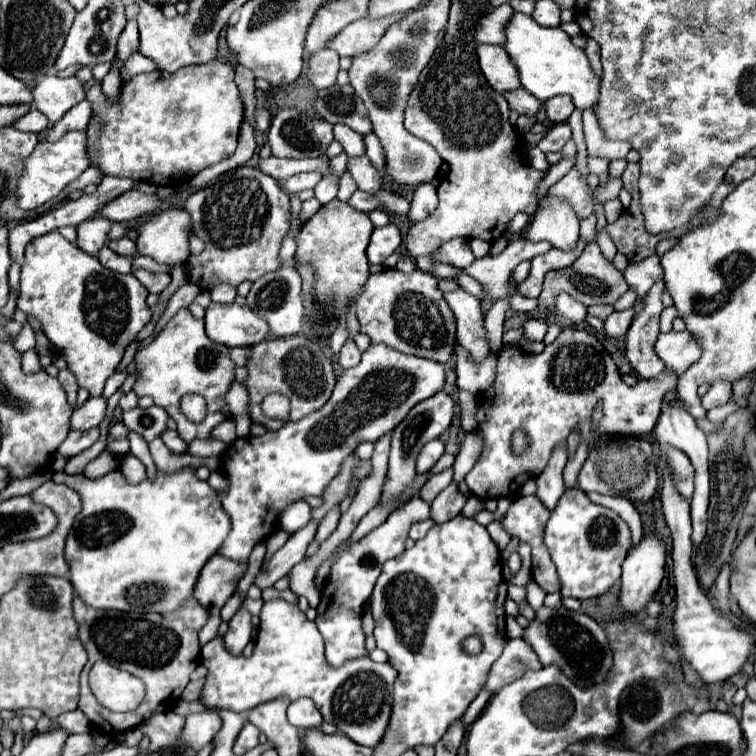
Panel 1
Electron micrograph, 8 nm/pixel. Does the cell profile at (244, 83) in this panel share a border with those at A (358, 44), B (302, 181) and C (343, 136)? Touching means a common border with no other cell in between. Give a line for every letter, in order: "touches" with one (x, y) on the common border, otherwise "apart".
A: apart
B: apart
C: apart

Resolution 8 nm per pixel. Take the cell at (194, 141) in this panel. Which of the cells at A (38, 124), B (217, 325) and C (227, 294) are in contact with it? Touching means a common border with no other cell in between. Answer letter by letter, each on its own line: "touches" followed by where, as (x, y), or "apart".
A: apart
B: apart
C: apart

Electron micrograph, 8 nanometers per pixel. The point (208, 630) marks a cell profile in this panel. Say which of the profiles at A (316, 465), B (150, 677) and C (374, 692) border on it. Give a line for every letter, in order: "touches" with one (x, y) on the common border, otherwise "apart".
A: touches (231, 558)
B: touches (207, 619)
C: touches (208, 640)

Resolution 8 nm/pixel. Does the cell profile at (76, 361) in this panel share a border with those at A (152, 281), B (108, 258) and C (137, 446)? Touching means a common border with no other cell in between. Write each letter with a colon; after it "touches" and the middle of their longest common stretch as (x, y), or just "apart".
A: touches (140, 282)
B: touches (109, 268)
C: apart

